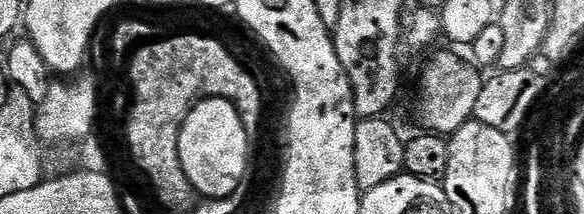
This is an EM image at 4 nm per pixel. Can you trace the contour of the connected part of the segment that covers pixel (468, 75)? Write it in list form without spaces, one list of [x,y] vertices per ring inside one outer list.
[[[449,50],[435,53],[421,74],[417,112],[422,126],[425,127],[422,129],[444,136],[457,132],[474,117],[475,103],[479,100],[484,81],[482,71],[466,57],[463,59]]]

